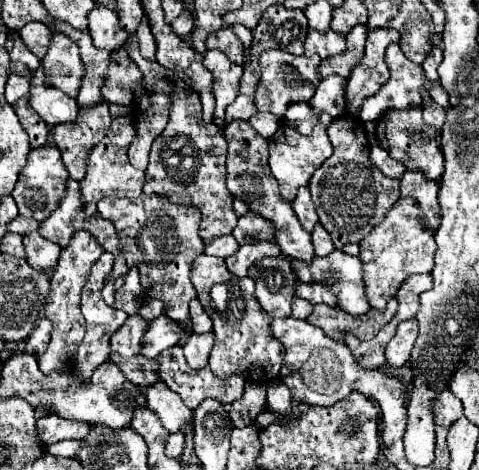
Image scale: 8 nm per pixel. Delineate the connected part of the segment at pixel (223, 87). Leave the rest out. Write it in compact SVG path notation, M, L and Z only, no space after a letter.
M207 51L203 55L203 65L213 73L213 95L217 101L213 123L217 127L223 127L225 125L225 109L239 95L243 67L231 63L223 51Z

